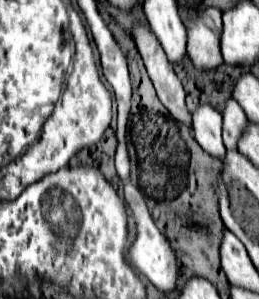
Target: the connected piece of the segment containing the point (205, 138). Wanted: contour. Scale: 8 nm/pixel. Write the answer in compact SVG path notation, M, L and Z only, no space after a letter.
M200 105L192 113L194 121L194 139L198 145L216 159L222 159L226 155L226 147L222 143L222 115L214 111L210 105Z

